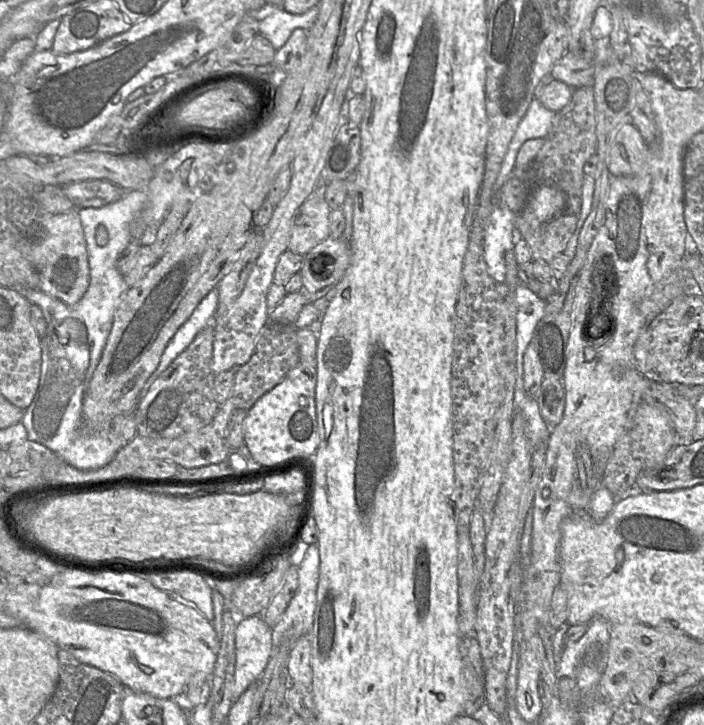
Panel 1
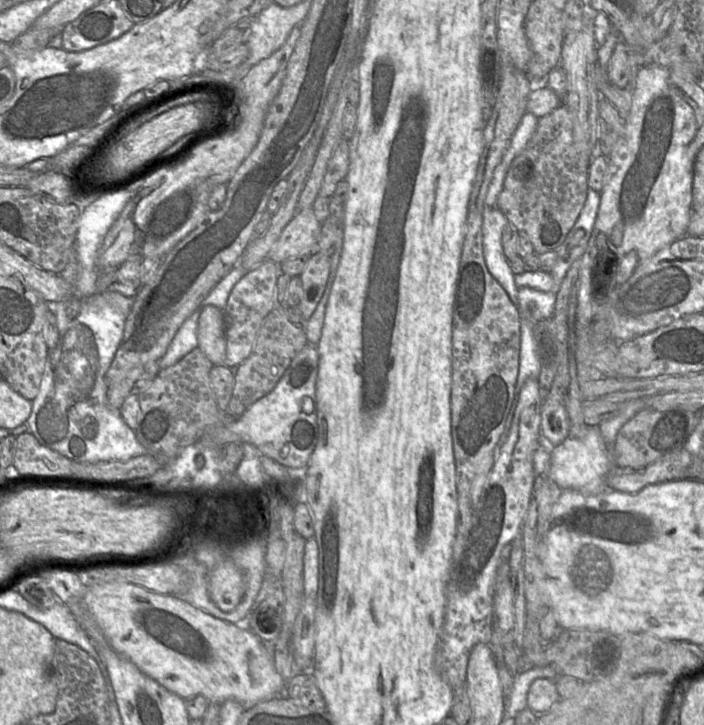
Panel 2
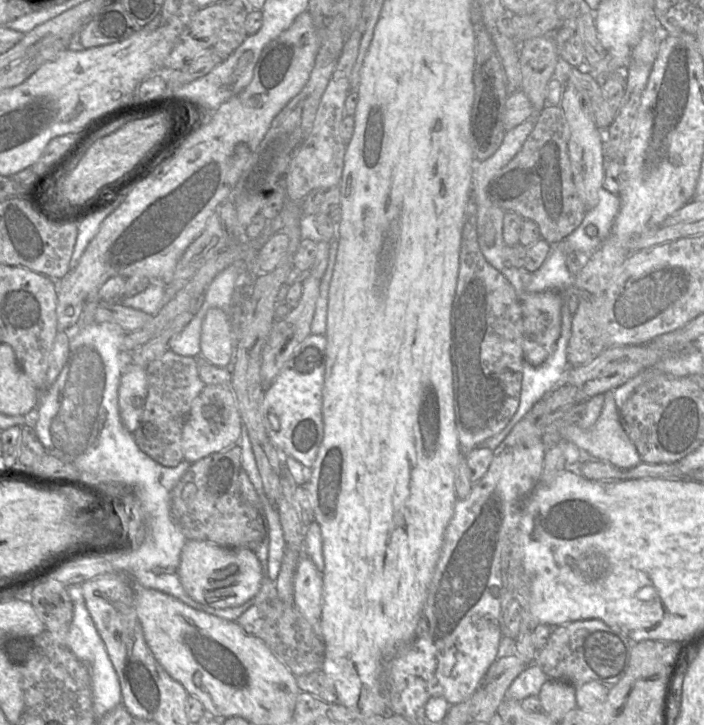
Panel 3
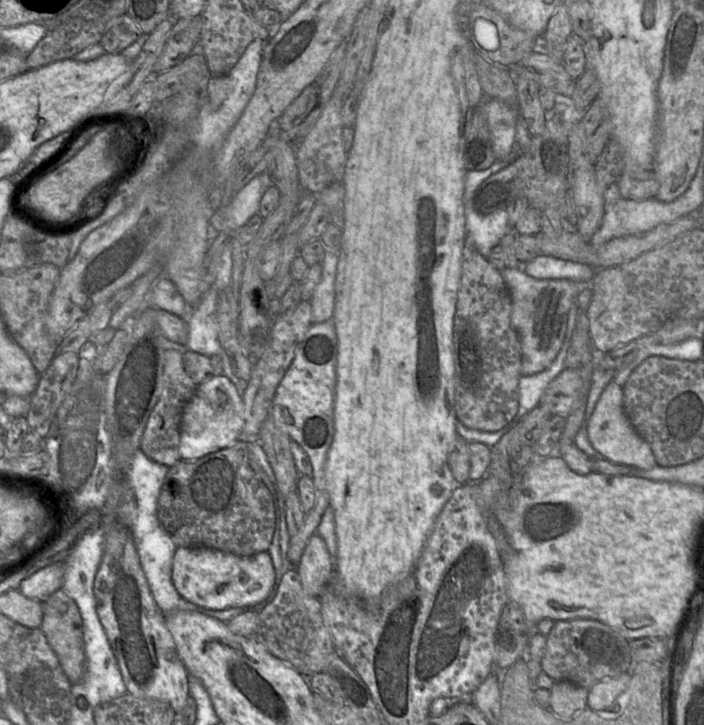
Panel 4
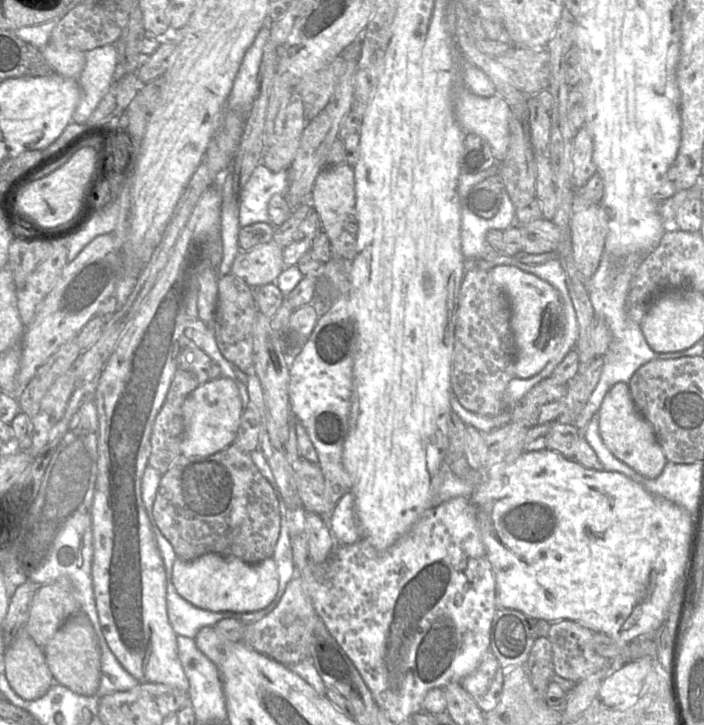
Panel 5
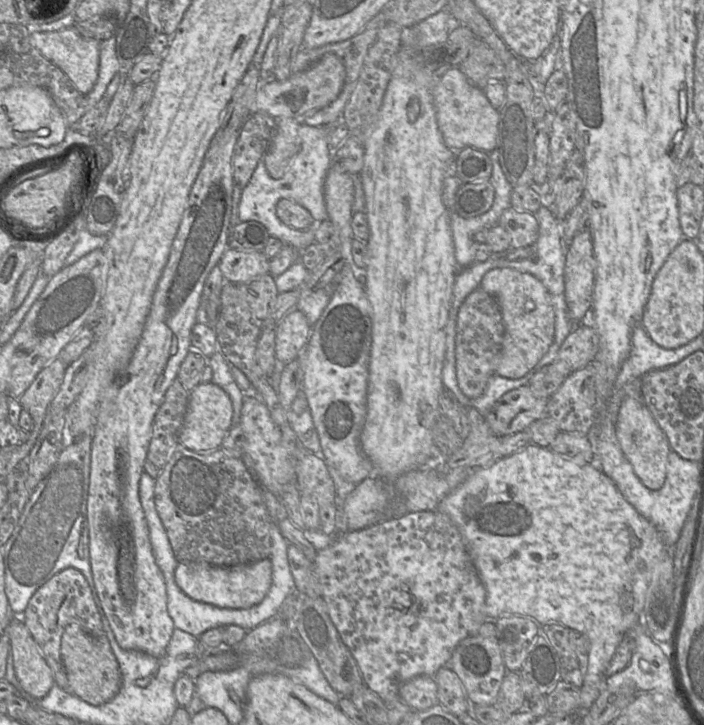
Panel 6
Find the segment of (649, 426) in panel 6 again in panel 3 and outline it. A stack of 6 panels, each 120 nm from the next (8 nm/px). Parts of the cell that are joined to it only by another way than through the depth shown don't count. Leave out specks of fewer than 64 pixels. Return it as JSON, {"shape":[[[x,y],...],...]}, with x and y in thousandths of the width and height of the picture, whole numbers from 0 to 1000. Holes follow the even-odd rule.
{"shape":[[[872,539],[858,543],[855,566],[842,589],[830,593],[821,586],[800,588],[795,604],[800,608],[814,610],[830,626],[835,626],[842,633],[864,637],[882,648],[903,644],[912,637],[902,614],[884,588],[881,568],[872,550]]]}

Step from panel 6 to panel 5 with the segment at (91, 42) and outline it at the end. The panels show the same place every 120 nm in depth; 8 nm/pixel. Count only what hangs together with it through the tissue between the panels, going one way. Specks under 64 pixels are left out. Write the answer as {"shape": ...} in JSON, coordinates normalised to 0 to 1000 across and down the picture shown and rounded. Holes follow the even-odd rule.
{"shape":[[[68,59],[58,69],[63,81],[78,99],[89,106],[111,109],[121,92],[121,74],[116,70],[78,63]]]}

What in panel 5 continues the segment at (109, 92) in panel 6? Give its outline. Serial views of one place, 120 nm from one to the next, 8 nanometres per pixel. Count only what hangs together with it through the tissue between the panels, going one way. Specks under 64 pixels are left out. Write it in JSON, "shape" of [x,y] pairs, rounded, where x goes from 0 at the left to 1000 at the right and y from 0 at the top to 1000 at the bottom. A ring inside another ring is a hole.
{"shape":[[[163,61],[139,65],[119,74],[121,92],[111,108],[115,131],[102,167],[124,172],[126,161],[153,128],[161,112],[182,101],[168,86]]]}

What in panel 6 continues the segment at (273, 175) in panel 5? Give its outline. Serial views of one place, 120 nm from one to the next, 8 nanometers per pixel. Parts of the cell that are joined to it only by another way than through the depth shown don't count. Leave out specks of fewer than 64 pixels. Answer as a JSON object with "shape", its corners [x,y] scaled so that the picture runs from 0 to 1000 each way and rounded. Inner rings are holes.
{"shape":[[[426,168],[423,183],[428,192],[426,207],[411,222],[402,244],[389,247],[379,236],[372,219],[354,252],[344,261],[338,299],[342,306],[365,305],[372,308],[384,326],[398,330],[403,338],[415,339],[426,349],[447,335],[447,312],[420,317],[405,310],[392,295],[396,276],[411,274],[435,287],[449,308],[466,302],[460,273],[460,251],[473,225],[473,207],[467,201],[467,186],[473,172],[439,174]]]}

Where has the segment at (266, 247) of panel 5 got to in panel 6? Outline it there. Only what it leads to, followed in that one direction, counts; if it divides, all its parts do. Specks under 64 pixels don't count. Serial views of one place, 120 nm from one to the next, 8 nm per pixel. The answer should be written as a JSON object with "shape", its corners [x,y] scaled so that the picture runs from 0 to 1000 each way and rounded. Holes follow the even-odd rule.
{"shape":[[[324,341],[310,366],[321,388],[349,390],[382,377],[382,361],[372,346],[342,346]]]}

